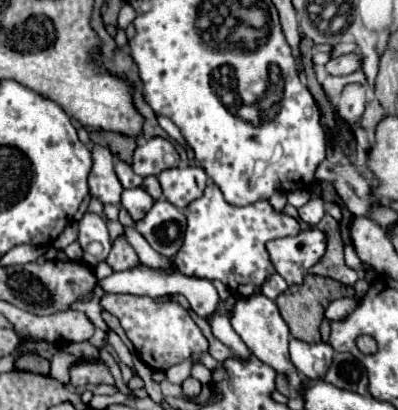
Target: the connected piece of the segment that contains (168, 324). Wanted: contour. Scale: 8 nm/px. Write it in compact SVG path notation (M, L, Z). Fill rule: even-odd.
M105 293L101 297L101 307L119 319L135 347L135 353L153 371L167 371L193 353L207 351L207 339L197 333L197 323L177 301L155 301L151 297Z

